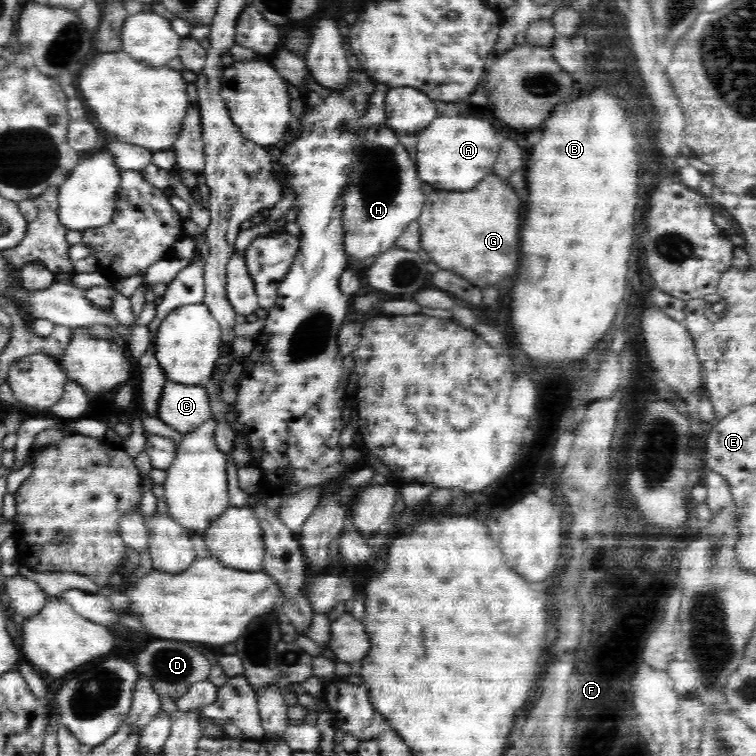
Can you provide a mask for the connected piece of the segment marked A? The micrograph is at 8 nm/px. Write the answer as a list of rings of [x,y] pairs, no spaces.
[[[440,116],[417,135],[416,170],[418,178],[440,190],[474,189],[488,174],[498,158],[498,142],[494,126],[478,116]]]

